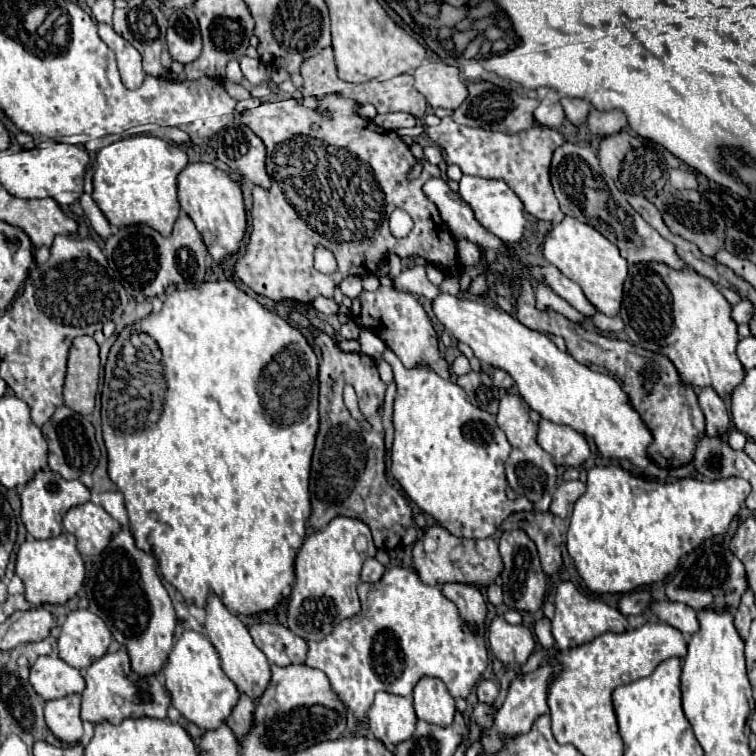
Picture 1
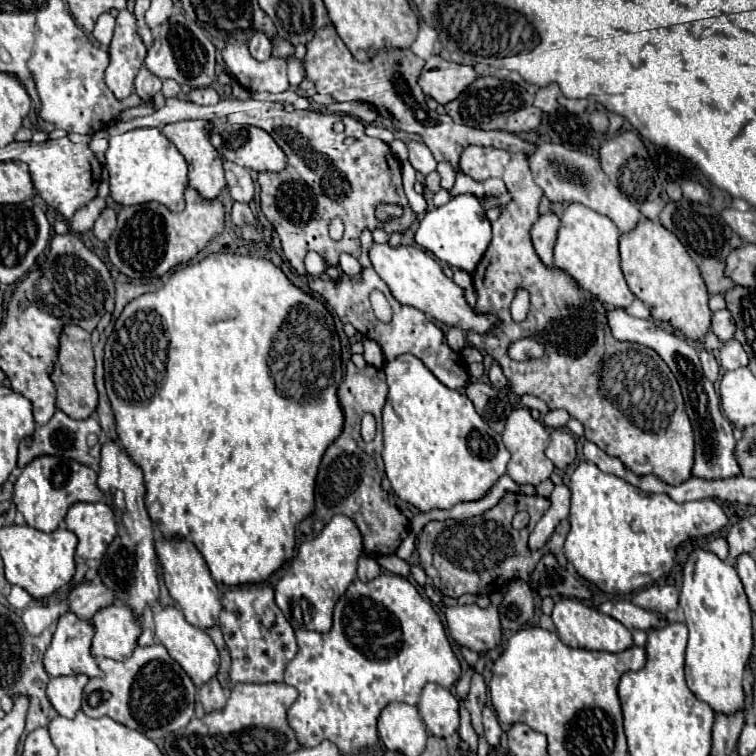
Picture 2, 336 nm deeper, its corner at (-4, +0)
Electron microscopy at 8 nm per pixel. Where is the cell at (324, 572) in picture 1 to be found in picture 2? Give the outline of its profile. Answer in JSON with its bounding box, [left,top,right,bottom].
[275,515,373,631]

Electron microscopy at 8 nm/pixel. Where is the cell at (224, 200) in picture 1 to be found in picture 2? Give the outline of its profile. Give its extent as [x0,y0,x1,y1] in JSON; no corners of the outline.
[163,121,225,199]

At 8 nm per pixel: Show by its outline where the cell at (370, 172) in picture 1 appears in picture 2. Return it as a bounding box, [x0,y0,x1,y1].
[227,105,417,275]

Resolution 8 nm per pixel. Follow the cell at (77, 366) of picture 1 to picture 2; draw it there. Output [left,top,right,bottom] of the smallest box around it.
[51,325,97,419]

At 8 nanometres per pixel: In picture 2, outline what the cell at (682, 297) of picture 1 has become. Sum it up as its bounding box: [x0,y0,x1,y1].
[619,219,713,341]

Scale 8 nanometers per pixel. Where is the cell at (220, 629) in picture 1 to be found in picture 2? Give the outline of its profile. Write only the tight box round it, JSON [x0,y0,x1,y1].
[155,539,223,631]

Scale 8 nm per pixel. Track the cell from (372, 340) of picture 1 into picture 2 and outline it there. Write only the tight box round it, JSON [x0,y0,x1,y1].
[363,339,385,369]

